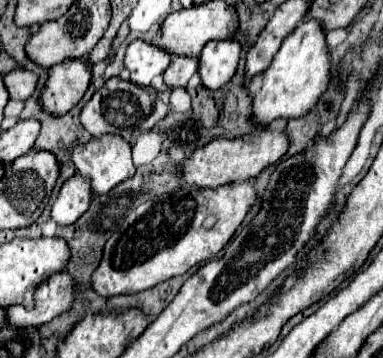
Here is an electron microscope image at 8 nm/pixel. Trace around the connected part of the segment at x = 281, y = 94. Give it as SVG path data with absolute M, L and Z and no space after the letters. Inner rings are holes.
M307 18L285 38L285 42L279 48L279 52L275 54L271 66L265 70L263 86L261 86L261 90L257 90L253 94L253 118L259 120L259 122L269 124L275 118L299 118L299 116L305 116L315 108L321 94L327 90L329 82L331 82L331 50L327 48L325 28L323 28L321 20Z

